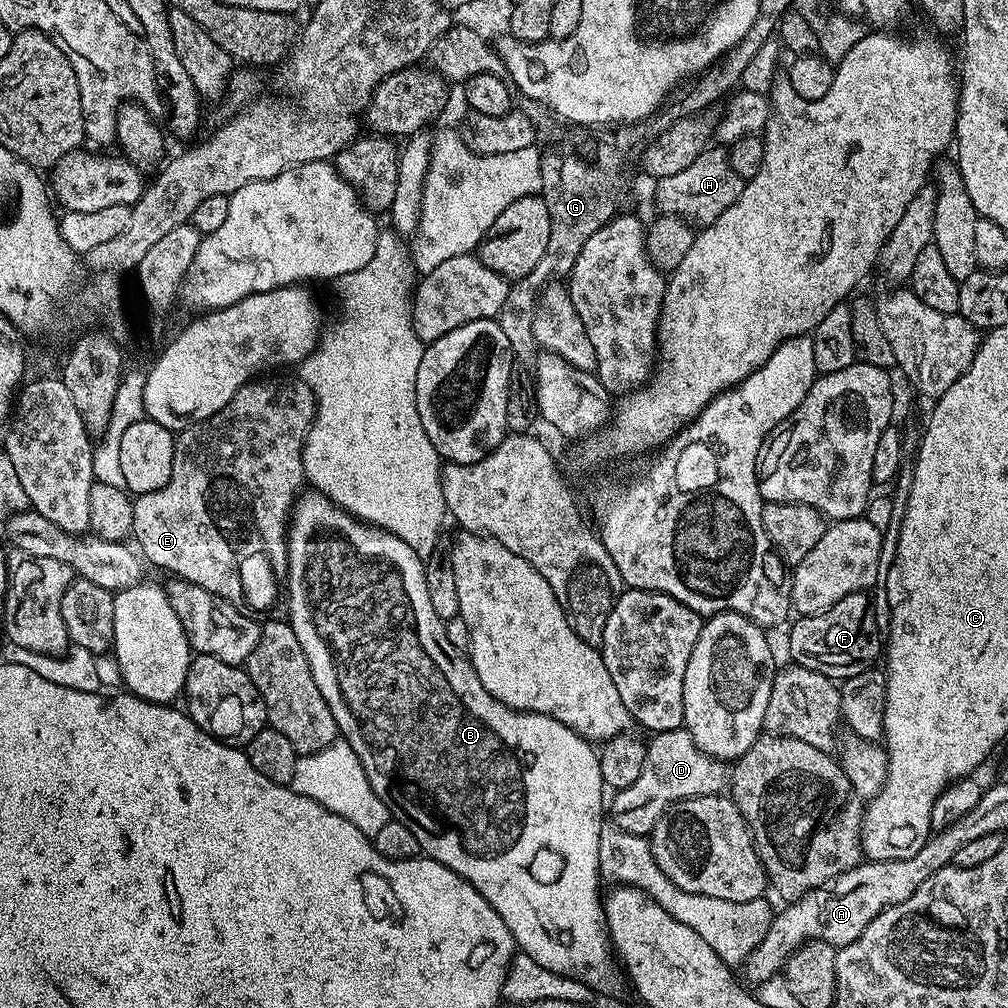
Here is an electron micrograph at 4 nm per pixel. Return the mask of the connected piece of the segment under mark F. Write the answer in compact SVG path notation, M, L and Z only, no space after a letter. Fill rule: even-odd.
M855 592L854 594L846 594L846 598L842 598L842 602L834 602L834 606L830 606L830 610L826 610L822 614L814 614L813 616L800 616L792 624L792 629L788 632L788 652L792 655L790 658L792 664L800 664L804 668L809 668L815 672L821 672L823 676L830 676L837 681L843 682L849 680L854 674L862 674L868 668L873 667L877 663L876 659L882 656L882 629L876 621L876 606L873 597L868 592Z

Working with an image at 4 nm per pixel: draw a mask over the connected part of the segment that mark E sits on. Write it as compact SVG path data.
M256 378L243 384L234 394L234 398L230 398L230 402L226 402L226 406L222 406L222 410L218 410L218 414L197 424L192 424L189 428L183 428L176 436L172 473L166 486L154 490L150 494L136 496L132 501L134 510L132 536L134 541L136 540L135 547L138 549L139 555L151 567L153 564L156 568L165 568L166 571L172 572L168 574L173 577L202 586L202 590L210 590L210 594L228 600L241 610L247 609L252 614L266 611L275 602L276 595L279 592L281 595L282 581L288 575L288 522L292 514L292 506L296 503L296 497L300 495L306 484L302 466L302 450L304 449L304 437L308 435L308 428L316 416L316 396L312 392L312 388L306 386L304 380L299 378L293 378L293 380L264 379L268 378Z

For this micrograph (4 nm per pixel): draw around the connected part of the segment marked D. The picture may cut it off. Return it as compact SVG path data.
M687 728L657 732L647 741L646 762L642 774L628 788L621 788L611 797L610 812L616 815L615 827L630 834L648 836L671 804L692 796L719 796L729 787L730 768L725 761L706 754L694 742Z

